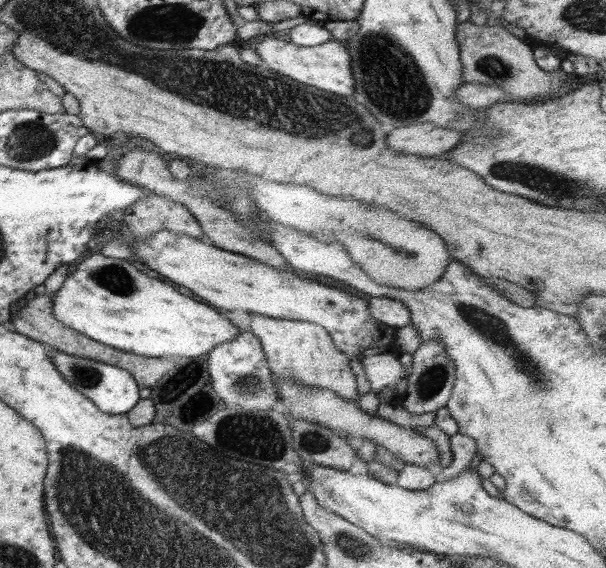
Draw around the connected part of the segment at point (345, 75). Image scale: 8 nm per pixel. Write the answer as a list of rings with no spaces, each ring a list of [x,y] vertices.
[[[270,38],[256,46],[250,44],[250,47],[258,53],[265,67],[278,74],[340,96],[348,96],[354,92],[354,78],[348,68],[349,52],[345,44],[340,41],[326,41],[316,46],[298,46],[293,42]]]

